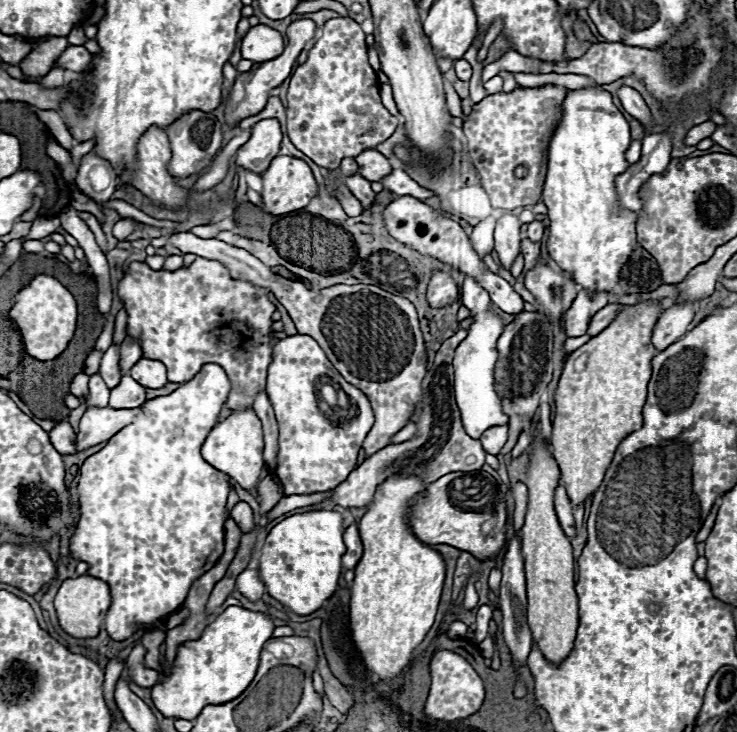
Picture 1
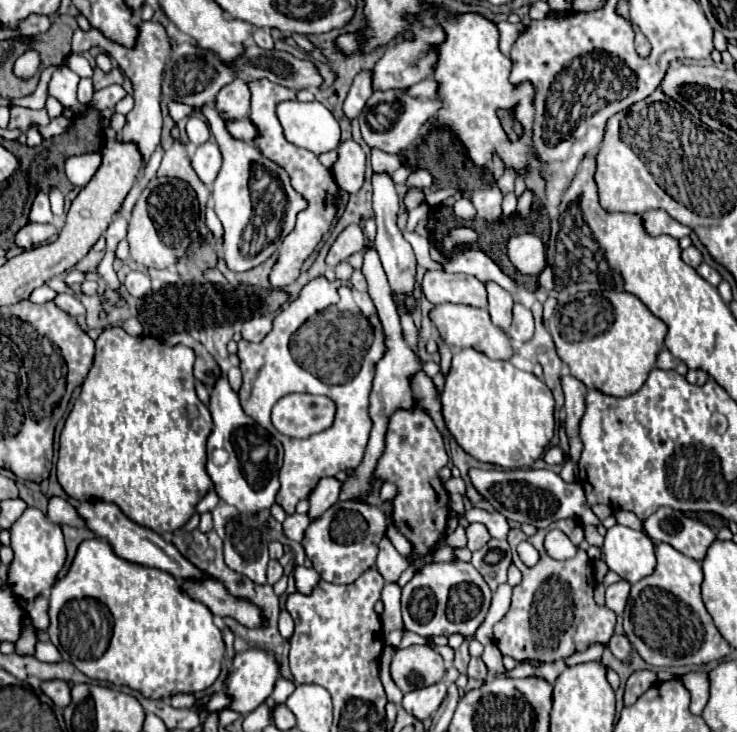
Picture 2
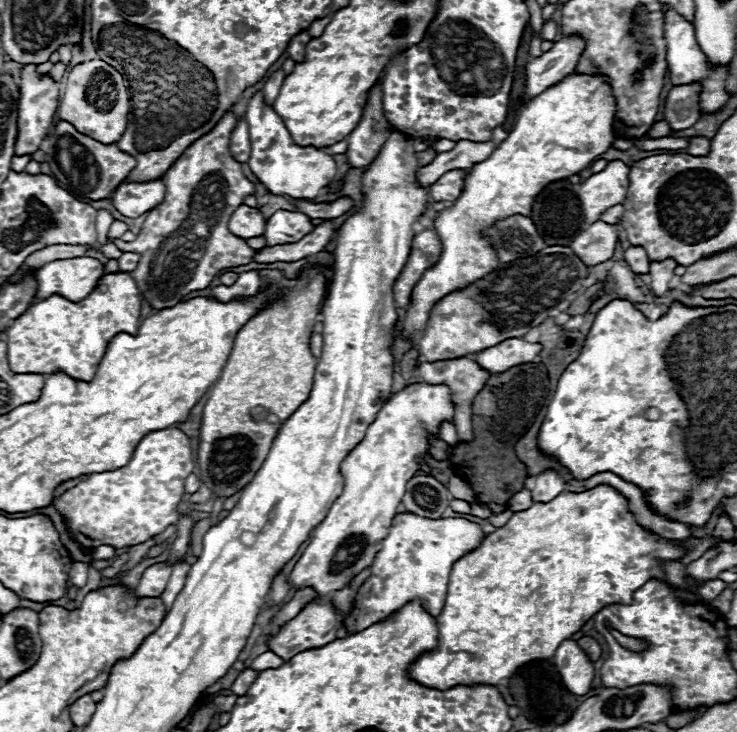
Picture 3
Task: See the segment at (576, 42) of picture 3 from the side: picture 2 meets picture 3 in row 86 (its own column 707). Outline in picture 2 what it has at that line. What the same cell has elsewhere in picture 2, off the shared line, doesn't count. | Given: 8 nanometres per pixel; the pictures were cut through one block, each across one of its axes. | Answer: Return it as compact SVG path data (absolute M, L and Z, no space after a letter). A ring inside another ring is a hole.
M666 506L644 520L644 532L650 536L652 542L666 542L674 550L698 562L702 562L708 546L716 538L716 534L706 524Z

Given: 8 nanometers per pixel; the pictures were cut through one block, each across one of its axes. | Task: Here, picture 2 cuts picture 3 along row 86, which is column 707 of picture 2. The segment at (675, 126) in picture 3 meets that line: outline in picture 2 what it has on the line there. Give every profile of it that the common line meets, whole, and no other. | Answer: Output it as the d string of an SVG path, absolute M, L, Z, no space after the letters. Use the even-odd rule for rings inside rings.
M688 672L688 674L678 676L678 680L690 692L690 698L692 698L690 710L692 710L692 714L702 714L702 710L708 702L708 692L710 692L708 672Z

